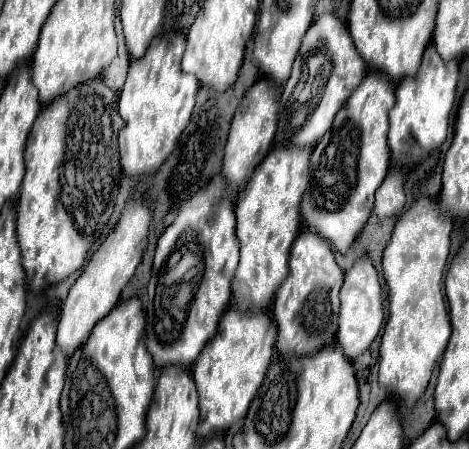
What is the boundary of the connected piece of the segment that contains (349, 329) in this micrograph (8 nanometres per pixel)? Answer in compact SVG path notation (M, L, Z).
M362 256L354 262L354 266L344 274L344 284L340 290L340 332L336 334L338 344L342 346L344 354L352 360L368 350L372 340L378 336L380 326L384 322L384 298L382 286L368 256Z

